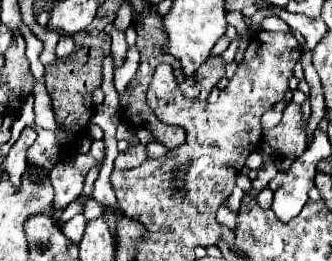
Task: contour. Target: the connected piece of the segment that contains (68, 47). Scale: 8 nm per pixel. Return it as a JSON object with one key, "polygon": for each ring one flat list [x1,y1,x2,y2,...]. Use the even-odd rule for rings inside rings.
{"polygon":[[63,37,57,43,57,59,67,59,71,55,71,51,75,51,75,43,71,37]]}

